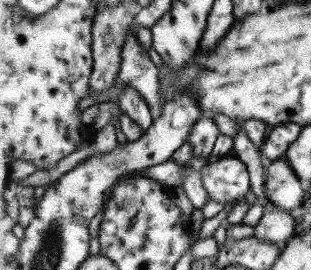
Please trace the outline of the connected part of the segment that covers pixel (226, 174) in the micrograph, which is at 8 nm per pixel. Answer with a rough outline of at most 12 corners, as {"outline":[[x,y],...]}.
{"outline":[[234,156],[201,172],[208,197],[221,204],[252,191],[245,162]]}

